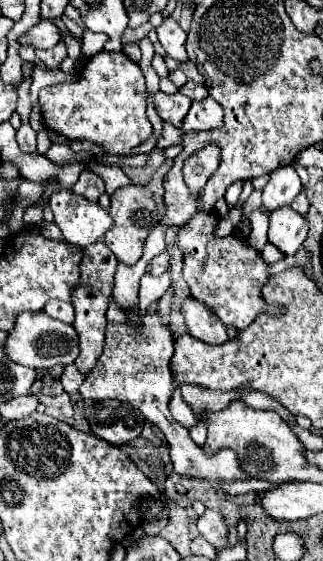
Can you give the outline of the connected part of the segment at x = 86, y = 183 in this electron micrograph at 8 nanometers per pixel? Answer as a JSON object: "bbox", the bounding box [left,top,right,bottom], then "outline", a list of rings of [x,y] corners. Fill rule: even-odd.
{"bbox":[72,171,104,203],"outline":[[[82,171],[78,181],[72,185],[72,191],[76,195],[82,195],[84,199],[96,203],[98,197],[104,193],[104,181],[92,171]]]}

